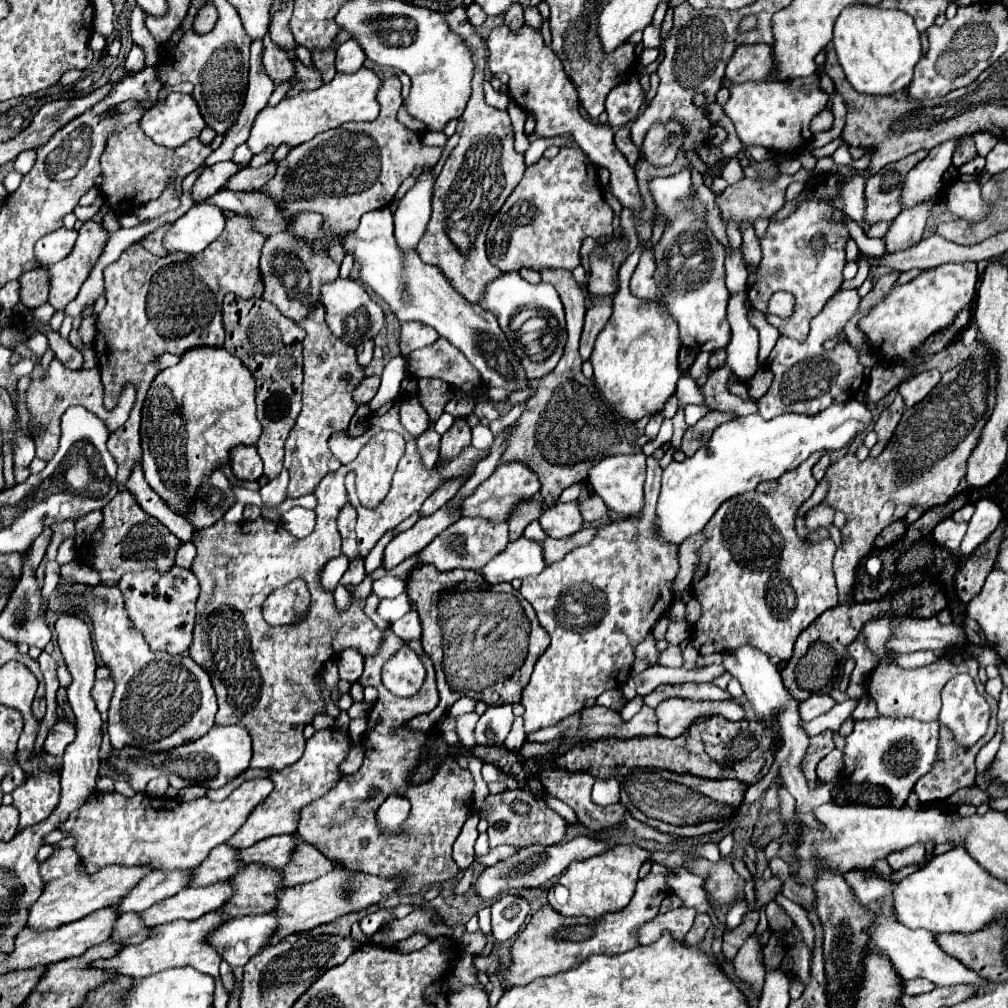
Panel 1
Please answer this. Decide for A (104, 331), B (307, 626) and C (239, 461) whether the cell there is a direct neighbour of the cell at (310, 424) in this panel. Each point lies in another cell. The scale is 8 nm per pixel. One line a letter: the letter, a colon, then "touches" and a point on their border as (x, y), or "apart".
A: touches (259, 267)
B: touches (323, 477)
C: apart

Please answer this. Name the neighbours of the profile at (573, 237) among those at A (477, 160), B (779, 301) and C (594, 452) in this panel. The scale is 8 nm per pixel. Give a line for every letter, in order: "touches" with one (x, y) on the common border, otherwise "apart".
A: touches (491, 223)
B: apart
C: touches (555, 268)

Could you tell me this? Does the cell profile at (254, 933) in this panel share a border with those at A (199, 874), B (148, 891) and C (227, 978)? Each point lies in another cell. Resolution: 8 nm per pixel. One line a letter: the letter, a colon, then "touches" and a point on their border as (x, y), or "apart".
A: apart
B: apart
C: touches (228, 964)

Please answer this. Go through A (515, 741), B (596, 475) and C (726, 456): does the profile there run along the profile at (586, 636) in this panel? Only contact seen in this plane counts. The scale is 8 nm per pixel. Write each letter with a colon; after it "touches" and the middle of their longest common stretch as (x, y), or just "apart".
A: touches (523, 725)
B: touches (642, 491)
C: touches (654, 515)

